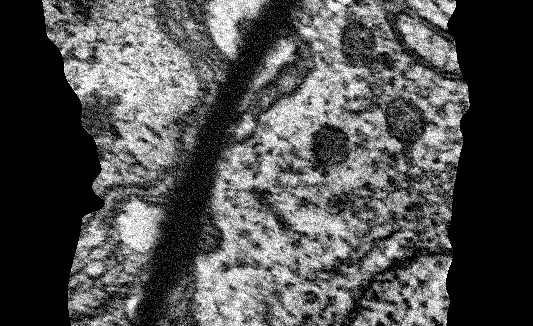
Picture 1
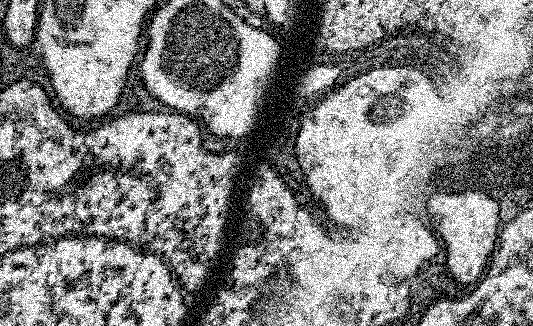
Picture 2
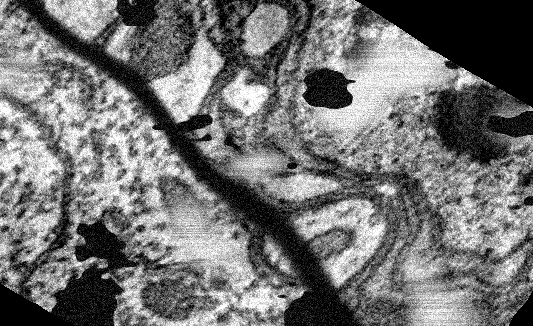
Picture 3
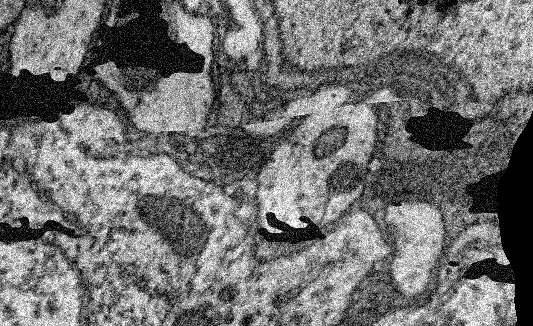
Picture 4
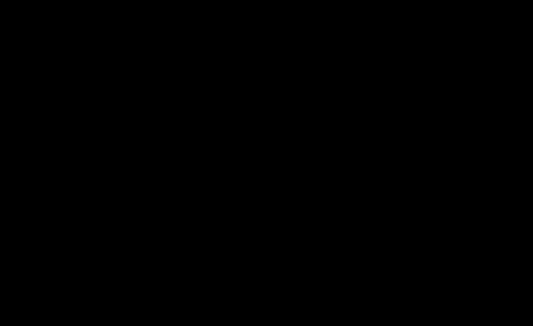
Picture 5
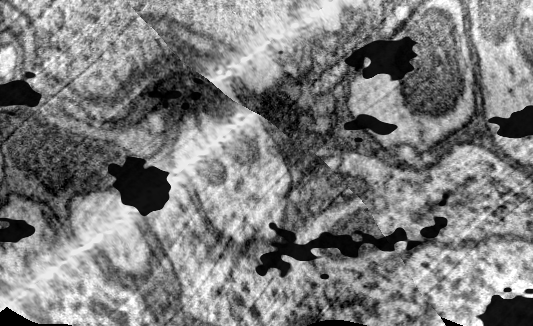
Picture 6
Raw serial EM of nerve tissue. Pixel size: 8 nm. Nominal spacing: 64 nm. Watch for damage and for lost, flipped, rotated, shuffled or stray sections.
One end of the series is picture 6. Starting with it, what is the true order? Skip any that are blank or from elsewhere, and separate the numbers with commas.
6, 4, 3, 2, 1

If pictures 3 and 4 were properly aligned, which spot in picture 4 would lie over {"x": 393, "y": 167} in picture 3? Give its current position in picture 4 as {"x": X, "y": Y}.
{"x": 395, "y": 41}

